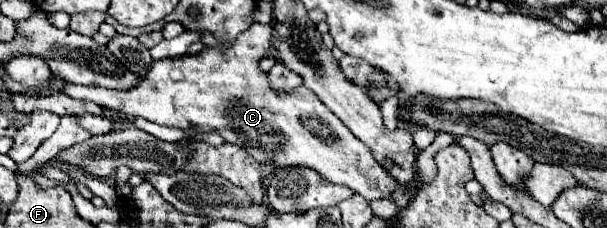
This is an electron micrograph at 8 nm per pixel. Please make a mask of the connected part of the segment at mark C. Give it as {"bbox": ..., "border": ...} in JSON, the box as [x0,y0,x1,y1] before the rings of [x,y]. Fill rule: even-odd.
{"bbox":[62,23,400,201],"border":[[[254,23],[232,41],[232,47],[206,47],[198,55],[153,62],[150,79],[142,79],[128,91],[68,83],[62,93],[74,99],[94,101],[100,107],[118,111],[126,117],[144,117],[158,125],[182,131],[218,131],[224,141],[236,143],[258,163],[310,167],[326,181],[346,185],[358,195],[364,195],[366,201],[390,197],[400,185],[370,157],[368,147],[356,139],[308,87],[302,85],[294,89],[292,95],[270,87],[268,73],[262,71],[258,63],[268,55],[272,35],[272,25]]]}

